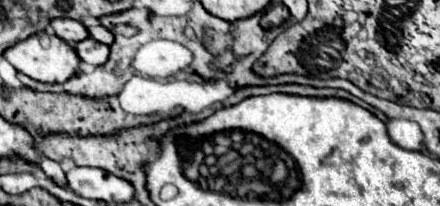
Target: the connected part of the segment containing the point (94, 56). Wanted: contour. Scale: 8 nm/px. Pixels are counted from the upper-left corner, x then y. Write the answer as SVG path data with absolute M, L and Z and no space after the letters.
M85 38L85 40L75 44L75 52L83 62L97 66L97 64L105 62L105 56L109 56L109 46L101 44L93 38Z

